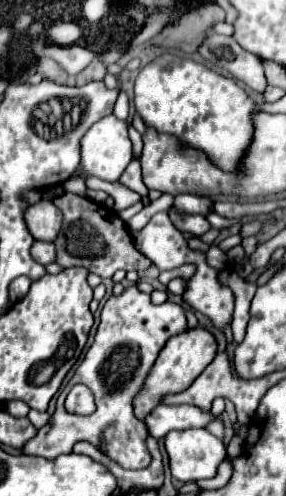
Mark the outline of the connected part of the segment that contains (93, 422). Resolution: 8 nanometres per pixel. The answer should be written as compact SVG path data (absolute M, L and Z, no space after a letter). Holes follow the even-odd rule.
M136 285L126 287L124 293L118 297L112 295L102 309L100 325L92 347L88 349L84 361L80 363L74 377L68 381L66 389L56 401L52 421L38 429L38 435L24 445L22 453L50 459L62 453L70 453L74 443L78 441L88 441L112 461L116 461L120 467L144 469L150 463L150 453L145 444L149 436L148 429L136 419L132 401L140 393L144 379L148 377L162 349L162 339L178 333L178 323L186 323L184 309L178 303L166 301L162 305L154 305L150 301L150 295L142 293ZM76 383L84 383L88 385L88 389L96 389L96 411L92 415L70 415L64 409L64 397Z

